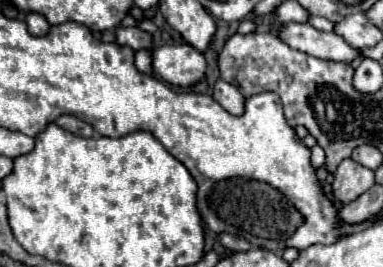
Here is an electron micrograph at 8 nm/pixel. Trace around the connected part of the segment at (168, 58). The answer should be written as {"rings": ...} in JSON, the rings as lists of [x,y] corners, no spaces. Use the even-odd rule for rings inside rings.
{"rings":[[[188,43],[162,45],[152,51],[152,71],[172,85],[190,87],[204,79],[206,59]]]}

